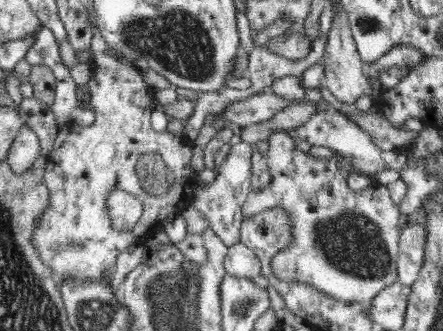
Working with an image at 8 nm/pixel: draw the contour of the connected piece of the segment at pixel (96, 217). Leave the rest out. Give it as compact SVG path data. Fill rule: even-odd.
M96 23L92 24L90 48L92 54L92 72L94 76L88 81L89 102L91 111L95 113L95 122L87 127L74 127L72 123L59 128L57 139L47 157L44 170L44 182L49 189L49 206L37 222L35 232L31 232L31 243L47 267L53 271L57 280L66 276L83 281L111 278L116 271L117 256L127 246L138 245L152 226L165 220L169 215L179 214L189 206L198 178L191 168L193 146L186 136L174 136L168 131L155 132L151 124L151 114L156 107L155 91L143 81L144 73L135 67L127 57L111 55L111 47L105 37L98 31ZM140 179L143 191L147 194L139 196L143 204L143 212L137 224L128 231L117 230L111 224L107 212L106 198L111 190L118 190L121 180Z

